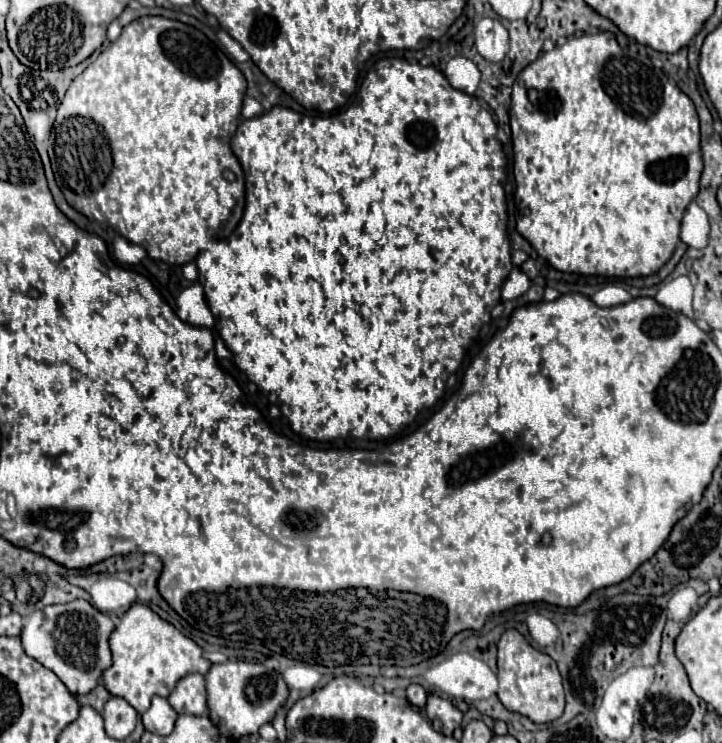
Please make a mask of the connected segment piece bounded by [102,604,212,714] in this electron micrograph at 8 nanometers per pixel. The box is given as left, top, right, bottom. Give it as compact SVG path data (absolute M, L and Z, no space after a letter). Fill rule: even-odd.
M134 604L120 616L120 624L110 636L110 650L114 664L102 676L104 686L110 690L110 694L132 704L138 714L144 714L150 708L152 696L170 696L180 678L194 672L206 674L212 666L194 640L184 636L170 622L162 620L146 604Z

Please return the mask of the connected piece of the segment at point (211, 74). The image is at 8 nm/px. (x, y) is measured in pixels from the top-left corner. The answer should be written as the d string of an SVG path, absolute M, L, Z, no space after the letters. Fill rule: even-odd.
M144 16L126 24L122 28L120 38L112 42L104 52L100 52L100 56L80 76L72 80L62 104L58 106L58 116L54 122L54 132L58 140L50 160L56 182L64 192L68 204L91 220L110 224L126 240L144 246L148 256L154 260L162 260L168 264L188 264L196 260L196 256L202 250L206 250L210 240L228 238L244 214L244 172L238 158L230 150L230 138L240 122L244 92L246 92L246 80L242 72L230 62L230 58L222 52L218 44L208 40L194 26L162 16Z

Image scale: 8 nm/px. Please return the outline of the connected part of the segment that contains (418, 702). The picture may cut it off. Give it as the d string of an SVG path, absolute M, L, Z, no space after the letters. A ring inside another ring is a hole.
M410 684L406 688L406 696L408 696L408 702L422 708L426 704L426 698L428 698L428 692L420 686L420 684Z

